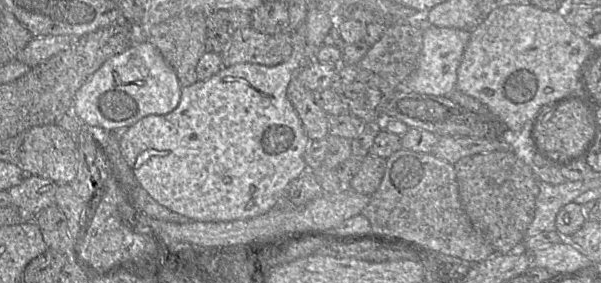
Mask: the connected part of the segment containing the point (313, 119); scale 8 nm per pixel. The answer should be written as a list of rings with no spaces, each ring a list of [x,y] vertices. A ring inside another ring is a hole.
[[[296,76],[287,87],[287,98],[310,141],[323,139],[328,135],[328,114],[315,103],[313,91],[306,88]]]

